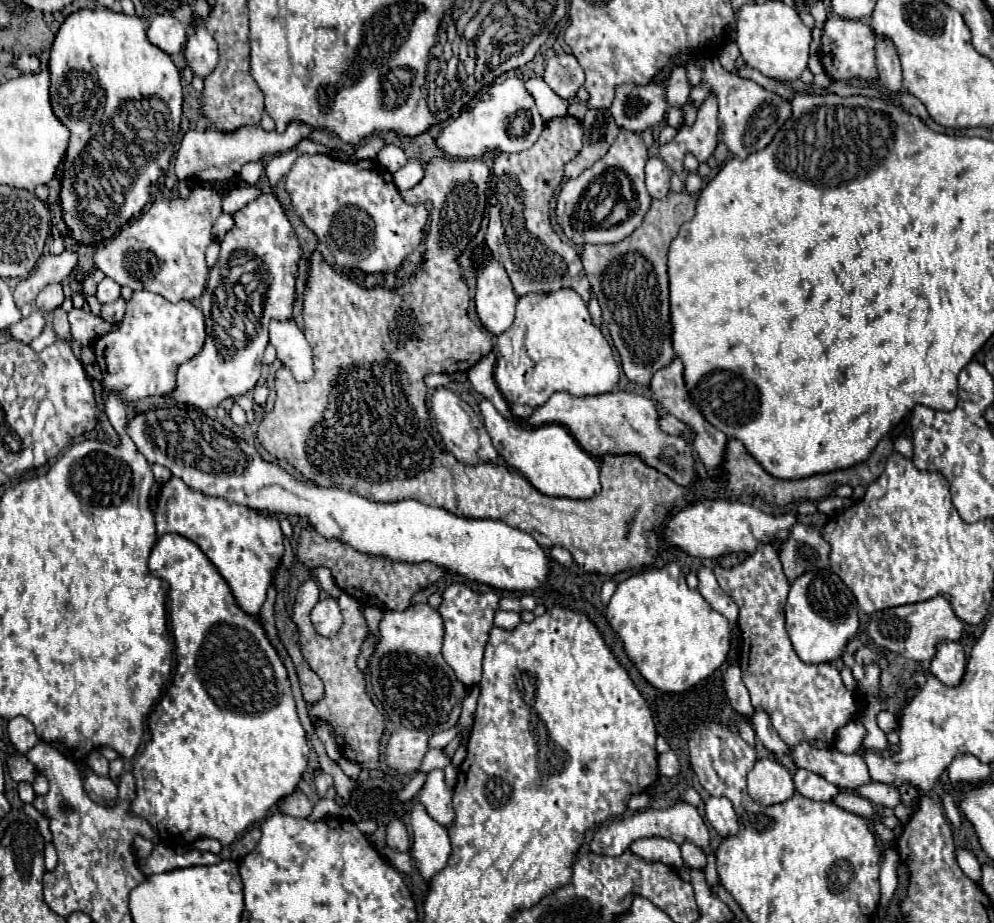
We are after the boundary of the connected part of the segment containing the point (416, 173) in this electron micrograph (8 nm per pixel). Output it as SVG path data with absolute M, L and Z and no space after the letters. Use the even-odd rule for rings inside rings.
M409 159L407 165L403 165L395 175L393 175L393 181L397 185L399 191L405 191L405 189L411 189L415 187L425 175L425 169L423 165L417 161L417 159Z

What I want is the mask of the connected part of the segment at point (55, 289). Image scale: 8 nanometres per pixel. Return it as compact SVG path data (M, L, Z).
M47 285L35 299L35 305L39 311L53 311L63 303L63 287L61 285Z

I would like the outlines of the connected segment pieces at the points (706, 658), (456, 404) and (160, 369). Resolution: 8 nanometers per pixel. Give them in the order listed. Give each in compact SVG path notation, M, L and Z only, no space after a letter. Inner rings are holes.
M669 563L661 569L645 569L621 581L607 605L607 621L621 637L627 657L635 663L639 673L659 691L683 693L691 689L699 681L713 675L725 663L729 653L729 621L711 609L699 591L691 591L687 587L685 575L675 563Z
M445 387L435 389L435 393L431 395L431 411L433 411L435 423L437 423L441 441L445 443L447 451L451 451L461 463L477 465L479 461L495 461L497 459L497 451L491 445L491 437L483 429L481 417L457 393L453 393Z
M139 291L139 299L127 303L125 319L117 323L117 329L93 341L93 351L103 371L105 387L131 403L151 395L167 395L175 387L177 367L203 349L205 337L203 311L191 301L169 303L157 293Z

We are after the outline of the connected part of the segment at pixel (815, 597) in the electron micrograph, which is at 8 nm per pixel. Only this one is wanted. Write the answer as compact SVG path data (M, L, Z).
M829 569L809 571L791 585L785 615L787 633L793 643L793 649L797 657L809 665L837 661L845 653L847 643L857 635L859 629L859 607L855 595Z

